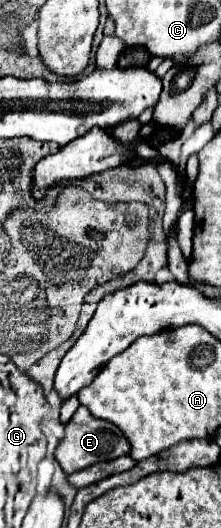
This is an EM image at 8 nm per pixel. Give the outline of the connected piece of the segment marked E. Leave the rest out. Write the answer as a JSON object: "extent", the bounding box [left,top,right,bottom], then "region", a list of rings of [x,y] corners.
{"extent":[55,405,127,475],"region":[[[83,405],[65,425],[65,437],[55,449],[55,459],[67,475],[101,461],[111,461],[121,455],[127,455],[127,441],[123,441],[123,433],[119,433],[115,425],[107,425],[107,421],[95,421],[95,417],[91,417],[87,409],[83,409]]]}

